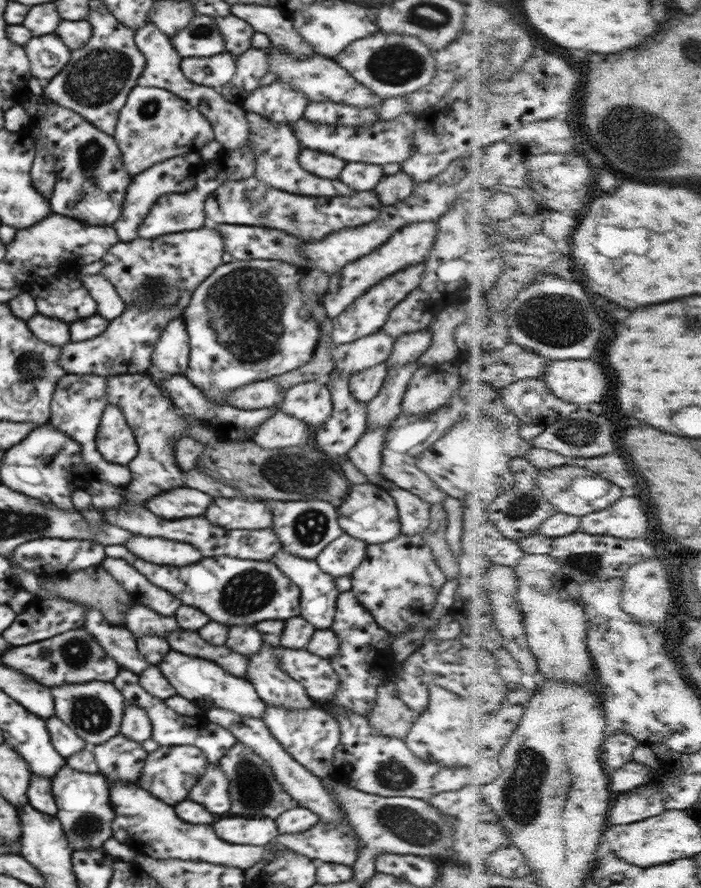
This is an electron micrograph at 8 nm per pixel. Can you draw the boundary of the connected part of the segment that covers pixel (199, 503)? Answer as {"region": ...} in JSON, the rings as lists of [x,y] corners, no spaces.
{"region":[[[174,487],[152,496],[146,502],[146,508],[160,518],[190,518],[202,516],[202,510],[206,512],[213,499],[194,487]]]}

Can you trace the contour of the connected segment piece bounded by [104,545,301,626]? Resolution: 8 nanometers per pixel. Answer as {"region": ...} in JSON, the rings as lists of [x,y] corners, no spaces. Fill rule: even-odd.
{"region":[[[125,545],[104,547],[108,558],[122,559],[138,569],[146,578],[176,594],[184,605],[196,606],[210,616],[210,620],[232,626],[252,625],[263,620],[287,620],[300,617],[300,589],[272,561],[244,560],[232,556],[202,558],[196,564],[176,568],[176,566],[156,566],[144,562],[138,555],[126,550]]]}

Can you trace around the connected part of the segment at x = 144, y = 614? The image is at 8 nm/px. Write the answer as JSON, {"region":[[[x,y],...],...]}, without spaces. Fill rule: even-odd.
{"region":[[[136,602],[126,609],[125,622],[125,626],[136,638],[150,634],[166,638],[166,634],[179,627],[174,618],[166,618],[150,607]]]}

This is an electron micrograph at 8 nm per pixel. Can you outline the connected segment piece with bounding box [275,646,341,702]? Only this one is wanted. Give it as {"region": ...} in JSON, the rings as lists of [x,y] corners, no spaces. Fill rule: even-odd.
{"region":[[[275,647],[281,668],[300,682],[308,696],[318,700],[332,700],[341,686],[341,678],[334,671],[330,659],[311,654],[306,649],[291,650]]]}

